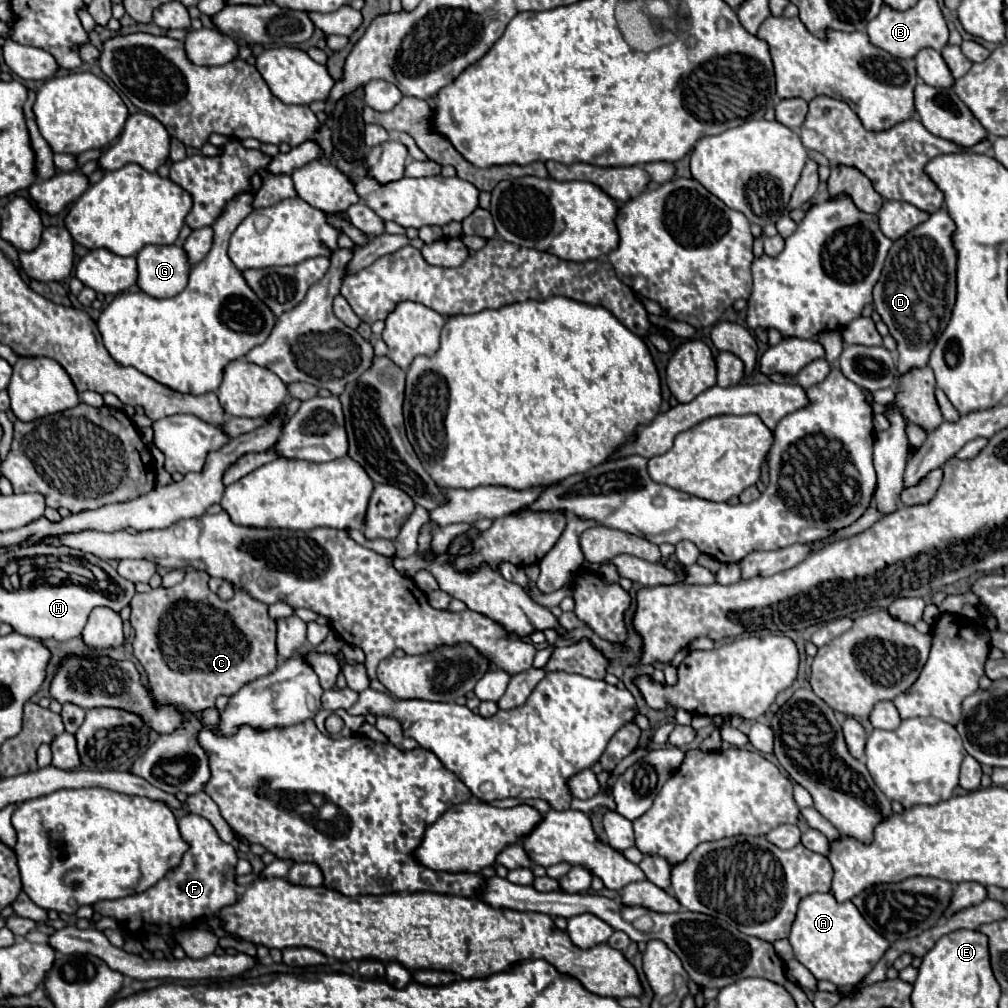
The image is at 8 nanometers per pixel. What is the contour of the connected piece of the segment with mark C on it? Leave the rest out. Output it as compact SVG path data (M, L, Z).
M189 569L185 579L171 589L153 589L149 593L137 593L131 601L131 627L135 629L133 655L143 665L149 689L157 703L173 705L183 715L199 715L205 709L215 707L219 695L235 695L241 685L269 675L277 667L275 649L275 621L267 615L267 605L253 599L247 591L237 589L235 595L223 601L207 585L209 575L205 571Z

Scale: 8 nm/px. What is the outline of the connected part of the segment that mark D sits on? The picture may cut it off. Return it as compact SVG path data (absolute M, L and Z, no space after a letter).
M941 207L939 211L931 213L927 221L893 241L893 247L885 259L883 273L873 287L873 307L897 343L899 377L929 363L931 349L947 327L949 315L953 311L957 257L953 255L951 235L953 221Z

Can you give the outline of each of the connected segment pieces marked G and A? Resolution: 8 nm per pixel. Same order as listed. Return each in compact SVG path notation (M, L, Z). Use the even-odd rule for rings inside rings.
M145 245L137 255L137 285L155 299L167 299L181 293L187 285L189 263L181 245Z
M813 893L799 903L789 943L795 959L805 965L815 979L831 981L837 987L857 985L889 949L889 941L869 927L851 901L837 903L831 893Z

